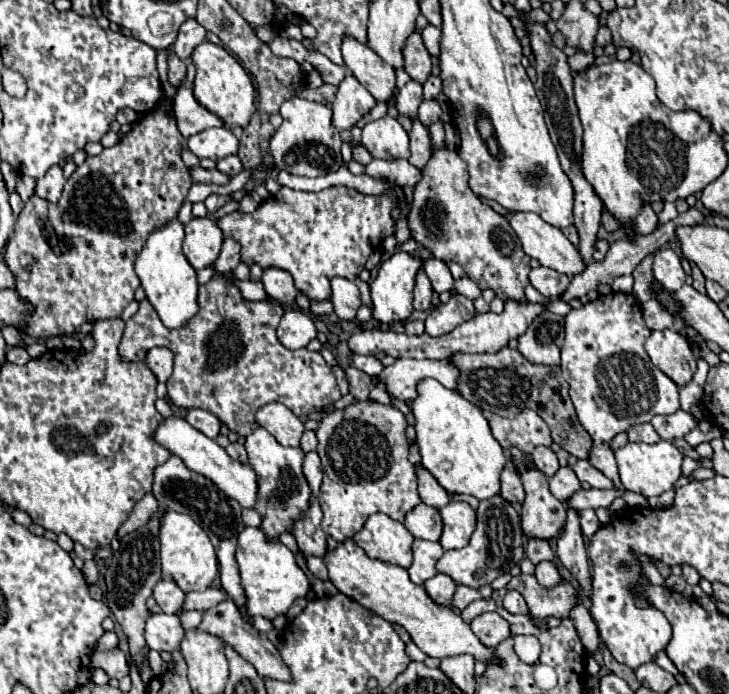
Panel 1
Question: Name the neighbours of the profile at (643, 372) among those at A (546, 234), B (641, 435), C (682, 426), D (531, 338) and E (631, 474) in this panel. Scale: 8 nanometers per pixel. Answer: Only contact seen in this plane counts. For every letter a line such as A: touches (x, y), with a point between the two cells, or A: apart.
A: apart
B: touches (636, 424)
C: touches (664, 414)
D: touches (563, 340)
E: touches (618, 469)

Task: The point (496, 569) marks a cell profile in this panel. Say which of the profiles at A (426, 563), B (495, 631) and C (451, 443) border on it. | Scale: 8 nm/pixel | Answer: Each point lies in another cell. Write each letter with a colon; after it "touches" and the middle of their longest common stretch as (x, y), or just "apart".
A: touches (436, 562)
B: apart
C: touches (489, 497)

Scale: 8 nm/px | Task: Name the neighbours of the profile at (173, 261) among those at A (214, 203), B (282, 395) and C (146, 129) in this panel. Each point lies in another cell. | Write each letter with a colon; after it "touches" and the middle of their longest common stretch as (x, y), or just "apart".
A: apart
B: touches (160, 317)
C: touches (144, 245)

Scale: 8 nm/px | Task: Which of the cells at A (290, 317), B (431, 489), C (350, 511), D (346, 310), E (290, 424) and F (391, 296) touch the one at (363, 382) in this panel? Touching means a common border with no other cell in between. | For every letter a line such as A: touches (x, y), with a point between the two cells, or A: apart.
A: apart
B: apart
C: touches (360, 400)
D: apart
E: apart
F: apart

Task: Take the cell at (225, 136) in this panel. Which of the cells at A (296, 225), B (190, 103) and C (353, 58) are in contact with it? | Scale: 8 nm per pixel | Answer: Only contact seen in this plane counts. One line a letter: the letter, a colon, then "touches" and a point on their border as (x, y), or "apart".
A: apart
B: touches (204, 129)
C: apart

